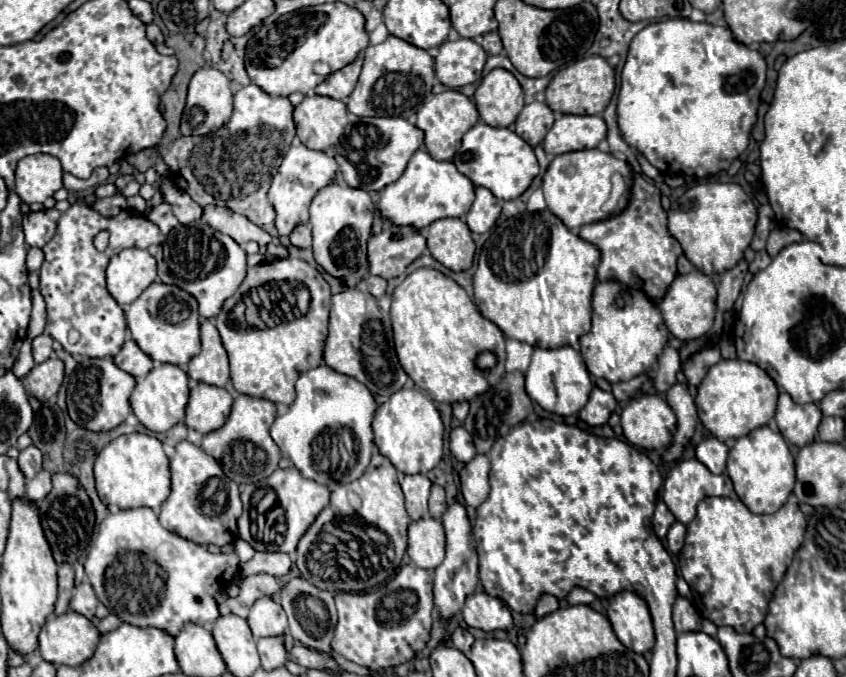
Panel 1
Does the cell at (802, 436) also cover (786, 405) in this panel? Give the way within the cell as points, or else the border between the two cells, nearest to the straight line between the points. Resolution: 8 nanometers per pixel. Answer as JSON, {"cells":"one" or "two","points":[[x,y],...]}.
{"cells":"one","points":[[803,420],[788,414]]}

